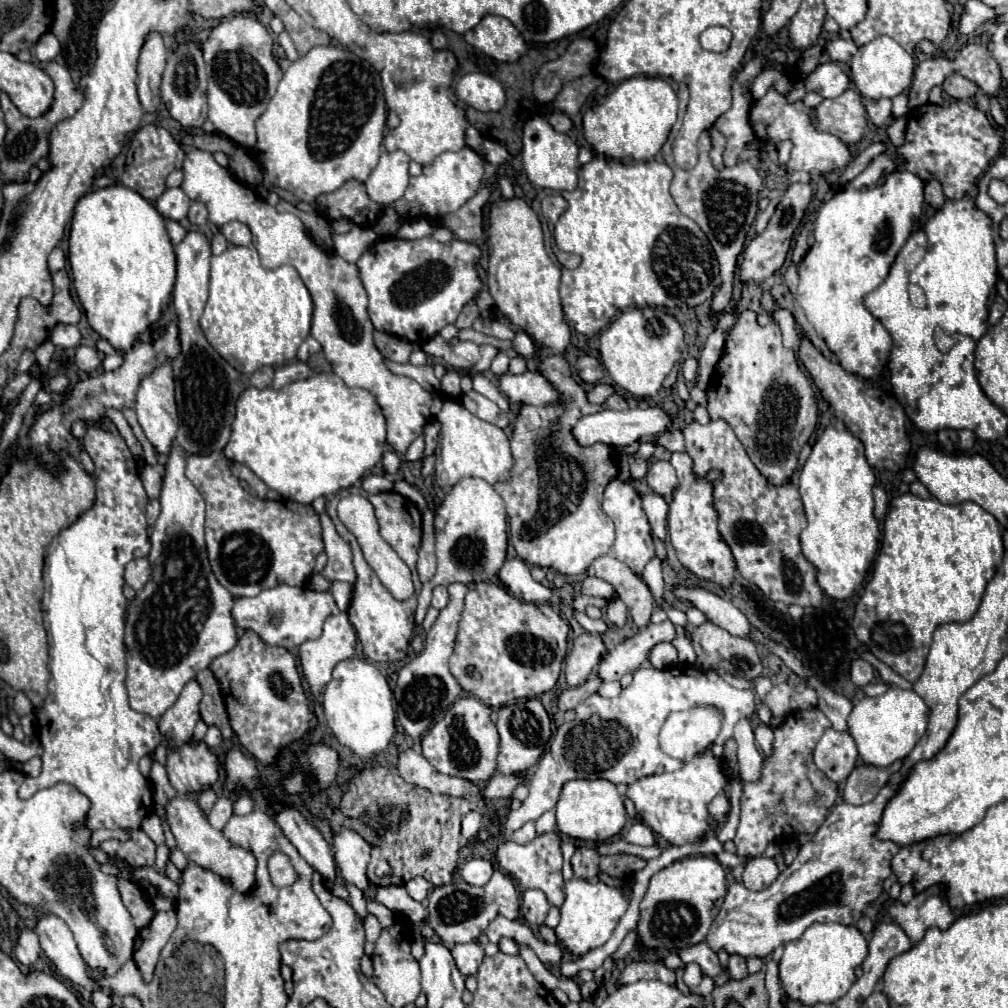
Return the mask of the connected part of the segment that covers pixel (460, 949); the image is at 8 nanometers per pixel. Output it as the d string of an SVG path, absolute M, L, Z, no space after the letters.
M468 942L468 944L456 944L452 948L452 956L456 960L456 966L462 974L466 976L476 976L478 966L482 964L484 958L484 948L478 942Z

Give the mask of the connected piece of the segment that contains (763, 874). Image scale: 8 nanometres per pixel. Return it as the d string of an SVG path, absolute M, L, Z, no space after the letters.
M756 856L746 862L742 878L744 878L744 886L748 890L758 892L760 888L768 888L768 884L772 884L772 880L776 880L778 874L780 874L778 866L772 858Z

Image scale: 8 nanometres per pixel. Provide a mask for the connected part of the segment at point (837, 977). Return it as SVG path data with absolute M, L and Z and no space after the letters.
M812 924L800 938L786 944L780 960L780 980L786 996L802 1004L834 1004L856 982L856 968L868 954L868 942L856 926Z

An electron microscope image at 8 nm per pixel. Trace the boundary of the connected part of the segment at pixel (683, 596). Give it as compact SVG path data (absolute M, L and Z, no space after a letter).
M680 586L680 588L674 590L674 594L680 600L688 600L692 606L702 610L708 616L710 622L728 630L732 636L750 638L752 624L732 602L726 602L724 598L720 598L720 596L716 596L708 590L702 590L702 588L690 590L686 586Z

